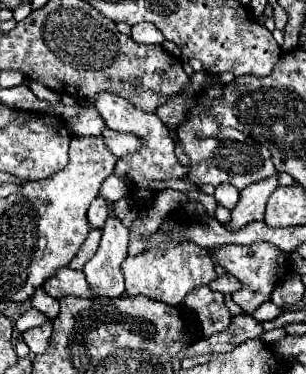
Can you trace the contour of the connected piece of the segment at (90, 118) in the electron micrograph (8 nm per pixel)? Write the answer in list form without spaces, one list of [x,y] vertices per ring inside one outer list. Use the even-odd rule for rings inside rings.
[[[83,105],[81,113],[69,119],[71,133],[75,137],[101,137],[105,123],[101,121],[99,113],[93,109],[93,105]]]

